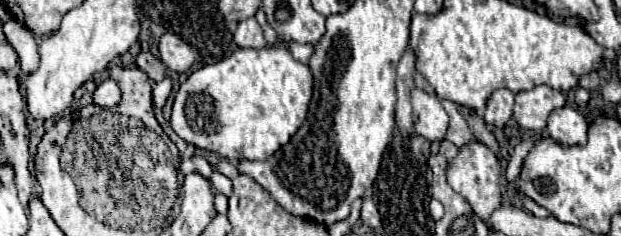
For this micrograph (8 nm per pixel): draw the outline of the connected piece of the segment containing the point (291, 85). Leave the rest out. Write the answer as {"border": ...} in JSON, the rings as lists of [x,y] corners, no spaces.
{"border":[[[275,45],[269,49],[239,49],[231,57],[225,57],[223,61],[213,65],[205,65],[189,75],[189,79],[179,87],[175,95],[171,127],[187,143],[217,153],[221,159],[227,159],[231,163],[237,163],[241,159],[269,159],[291,139],[299,125],[303,125],[307,105],[311,101],[311,89],[311,71],[307,69],[307,65],[295,61],[287,47]]]}

